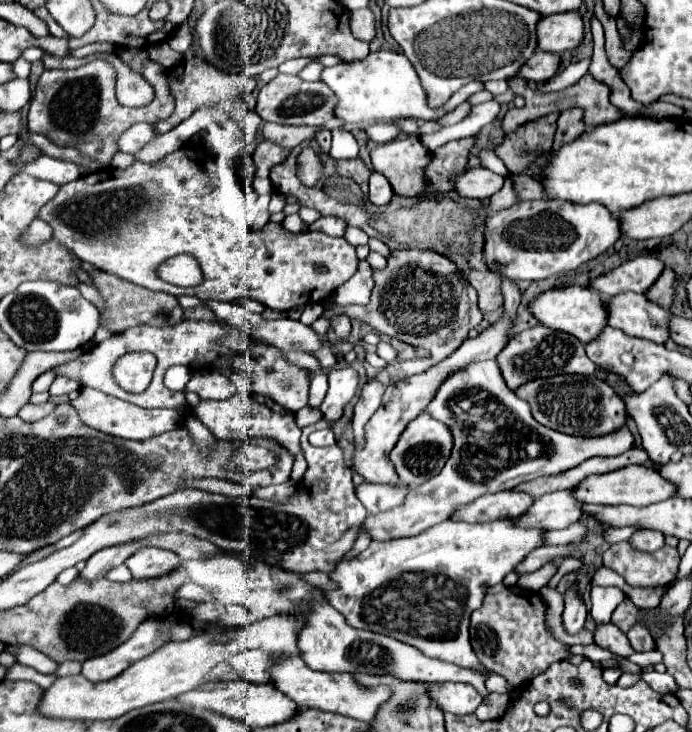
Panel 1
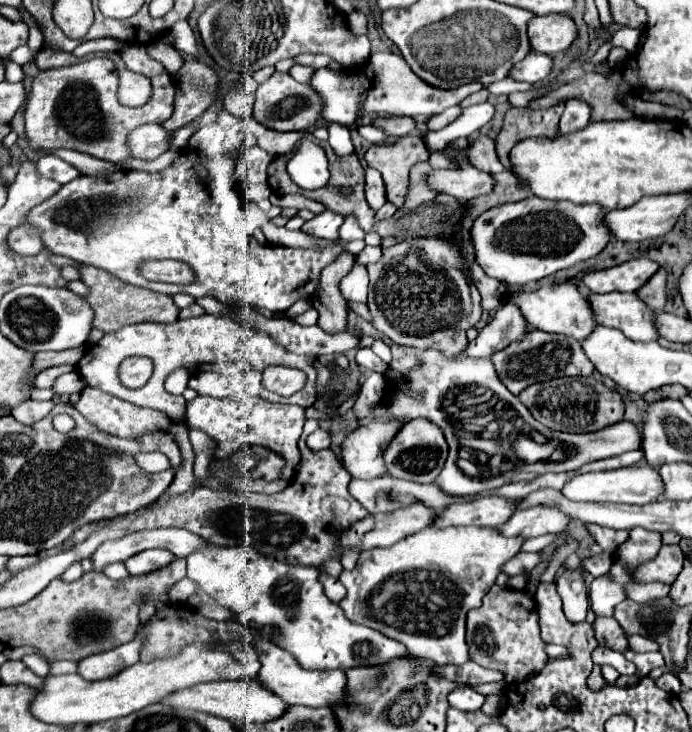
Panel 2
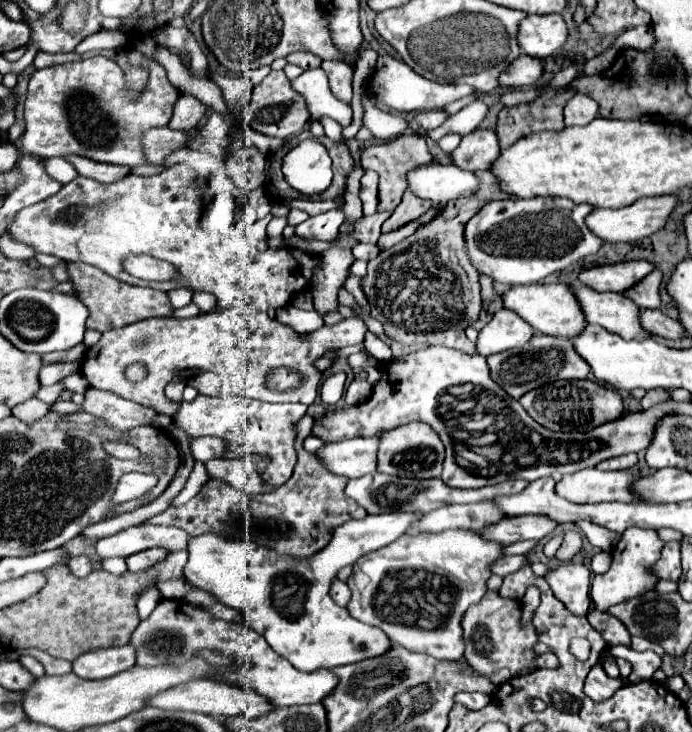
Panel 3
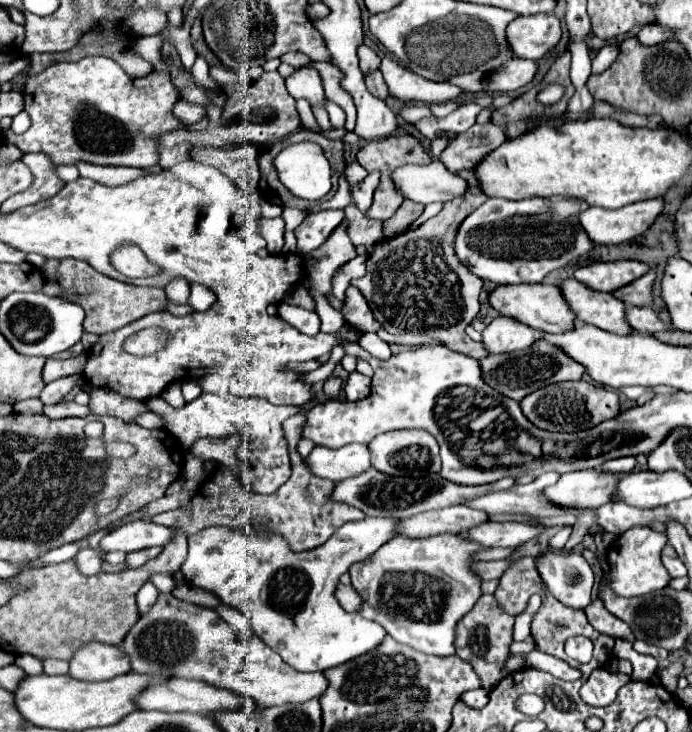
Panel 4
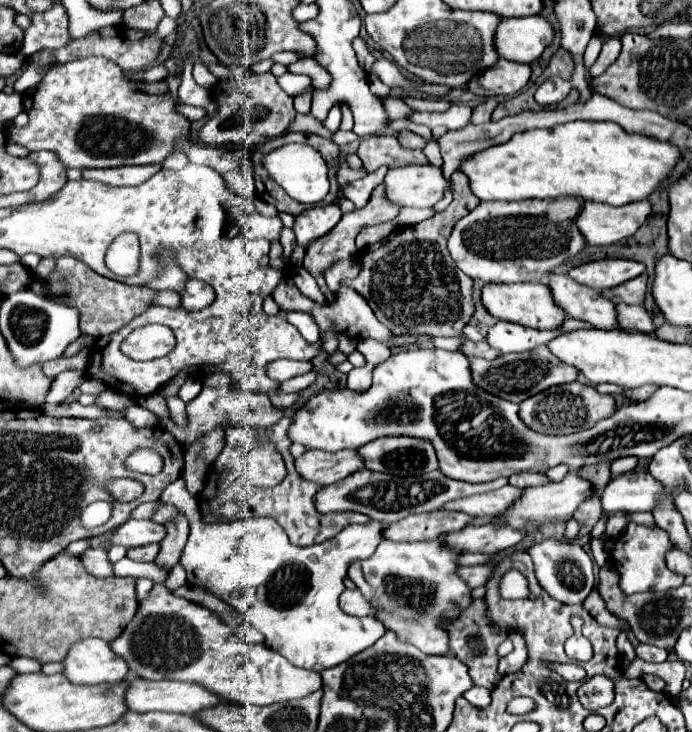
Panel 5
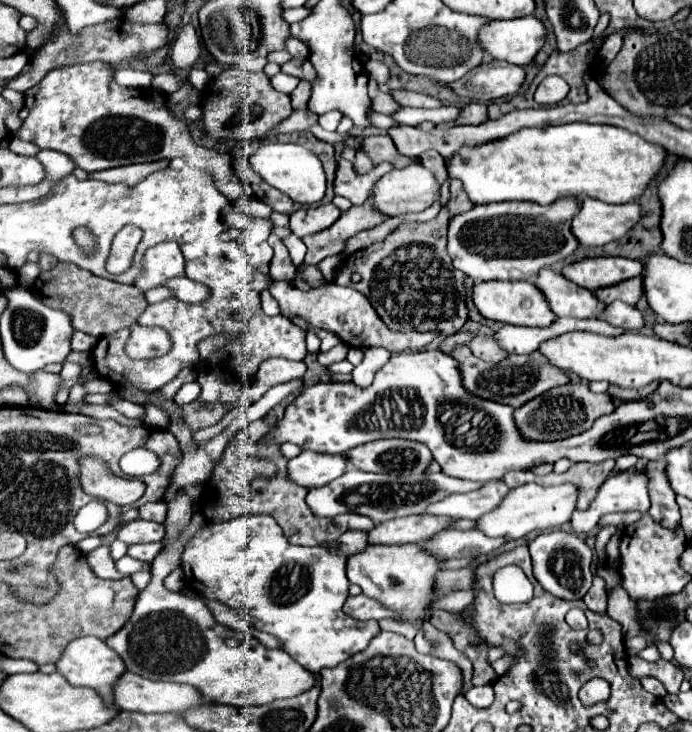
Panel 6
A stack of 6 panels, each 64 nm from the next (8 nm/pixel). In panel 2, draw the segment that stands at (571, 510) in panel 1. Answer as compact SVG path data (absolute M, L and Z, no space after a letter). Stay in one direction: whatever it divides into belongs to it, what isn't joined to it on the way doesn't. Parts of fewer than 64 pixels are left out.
M538 504L526 510L516 512L508 522L500 526L500 530L506 532L506 536L542 536L548 532L562 532L570 524L570 516L564 514L558 506Z

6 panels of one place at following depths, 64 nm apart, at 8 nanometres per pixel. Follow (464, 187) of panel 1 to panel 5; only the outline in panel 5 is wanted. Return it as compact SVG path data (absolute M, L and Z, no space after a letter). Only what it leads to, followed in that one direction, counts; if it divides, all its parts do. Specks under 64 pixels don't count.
M412 164L388 170L384 184L388 200L400 206L416 208L432 208L438 200L444 198L444 192L452 192L452 184L444 178L442 168L432 164Z

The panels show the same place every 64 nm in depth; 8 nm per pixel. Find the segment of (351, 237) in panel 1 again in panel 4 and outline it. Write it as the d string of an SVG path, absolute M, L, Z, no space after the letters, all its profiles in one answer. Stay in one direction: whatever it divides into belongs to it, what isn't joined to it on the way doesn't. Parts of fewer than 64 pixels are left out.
M357 161L347 164L346 166L345 176L349 182L350 189L352 189L357 183L361 182L367 175L368 172L362 168Z

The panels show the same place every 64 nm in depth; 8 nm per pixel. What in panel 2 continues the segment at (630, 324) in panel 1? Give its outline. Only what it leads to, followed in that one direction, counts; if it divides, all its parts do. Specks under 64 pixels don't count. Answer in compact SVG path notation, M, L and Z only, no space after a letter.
M632 292L590 294L590 304L596 312L596 320L602 326L618 328L636 342L658 340L654 326L654 312Z

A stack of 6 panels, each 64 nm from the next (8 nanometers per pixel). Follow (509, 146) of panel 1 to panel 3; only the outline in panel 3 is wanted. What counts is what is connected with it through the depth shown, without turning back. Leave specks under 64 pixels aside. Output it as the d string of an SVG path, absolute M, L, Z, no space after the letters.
M560 88L556 92L548 90L530 104L504 108L498 114L498 128L496 128L500 148L508 148L528 134L544 130L562 130L564 128L562 110L570 100L570 96L574 96L574 92L568 92L566 88Z

